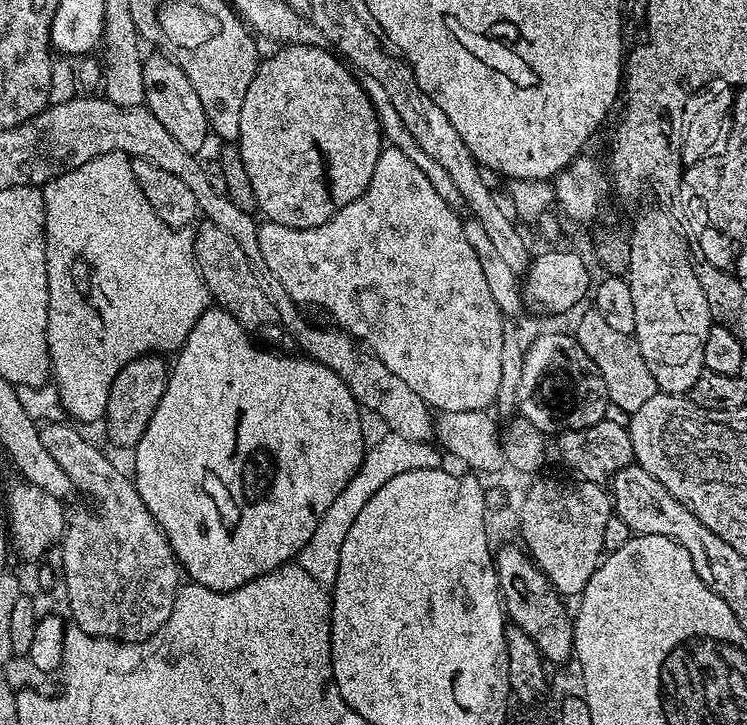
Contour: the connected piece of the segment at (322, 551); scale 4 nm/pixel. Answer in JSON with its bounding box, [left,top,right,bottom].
[298,434,441,586]

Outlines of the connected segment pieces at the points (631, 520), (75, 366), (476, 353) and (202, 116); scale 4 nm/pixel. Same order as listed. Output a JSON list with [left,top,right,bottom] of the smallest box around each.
[[610,464,706,566],[43,152,210,424],[257,145,504,413],[142,54,210,153]]

